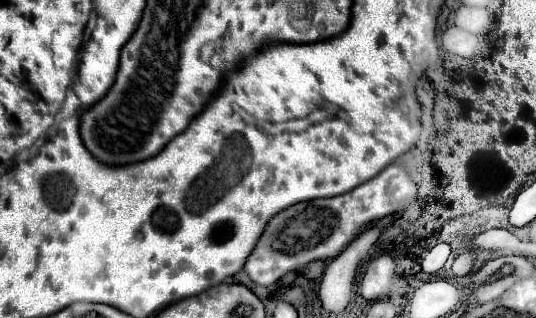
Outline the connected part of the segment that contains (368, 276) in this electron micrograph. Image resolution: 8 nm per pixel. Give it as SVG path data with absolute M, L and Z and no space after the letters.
M379 255L367 263L363 281L361 281L361 295L367 301L391 297L395 277L395 263L389 255Z

